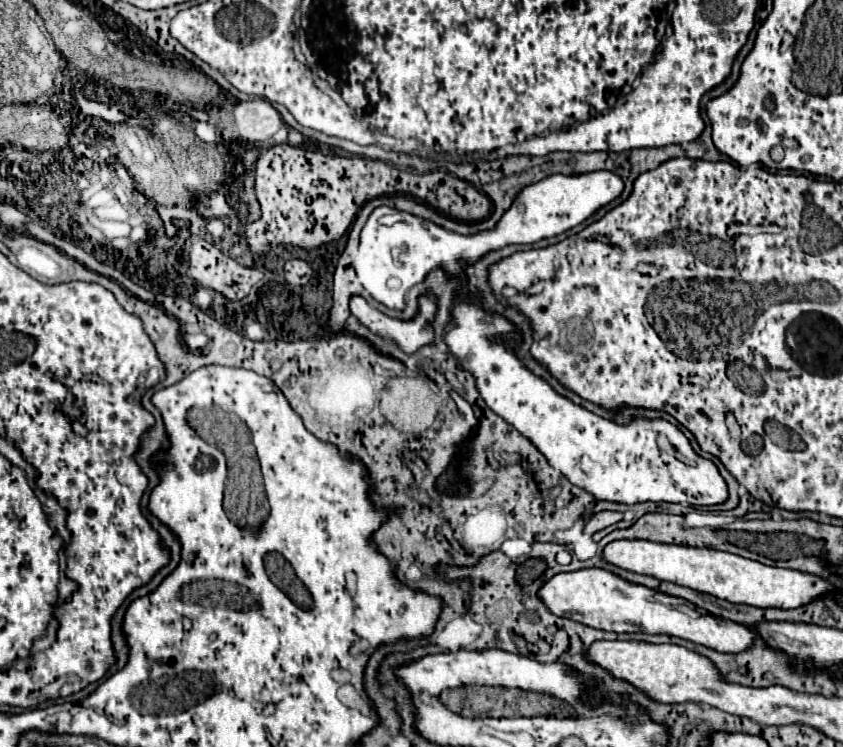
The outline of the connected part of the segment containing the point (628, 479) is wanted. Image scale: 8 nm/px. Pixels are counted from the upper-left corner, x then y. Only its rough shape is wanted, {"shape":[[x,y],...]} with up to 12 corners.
{"shape":[[459,295],[443,341],[485,405],[599,501],[711,507],[717,465],[675,423],[618,425],[515,355]]}

